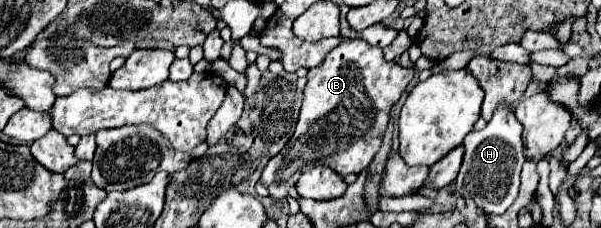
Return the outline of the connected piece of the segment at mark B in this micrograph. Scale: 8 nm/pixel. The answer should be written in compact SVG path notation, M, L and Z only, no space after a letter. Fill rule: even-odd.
M341 39L339 47L327 53L327 59L307 73L303 105L295 125L291 143L271 157L261 173L261 183L269 189L269 197L277 203L289 197L289 189L313 165L329 165L341 177L361 173L367 167L387 129L389 111L413 79L415 69L385 61L379 47L363 43L363 39Z

